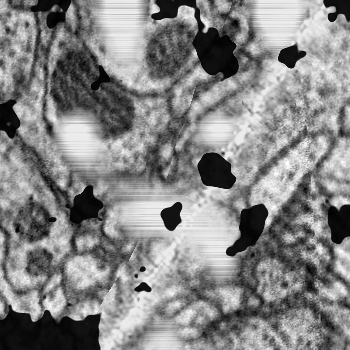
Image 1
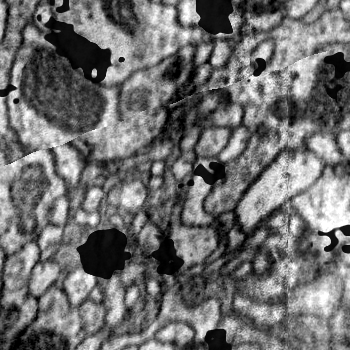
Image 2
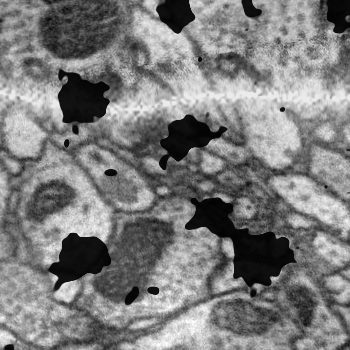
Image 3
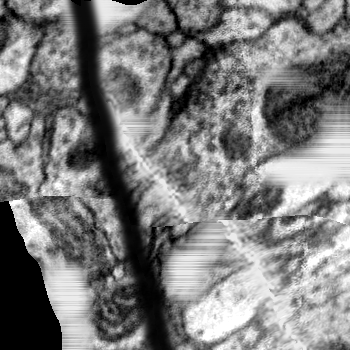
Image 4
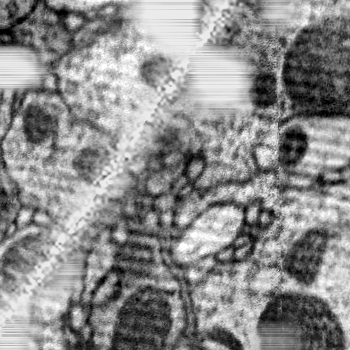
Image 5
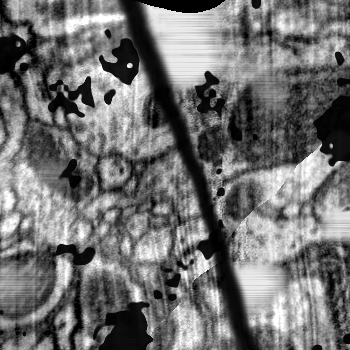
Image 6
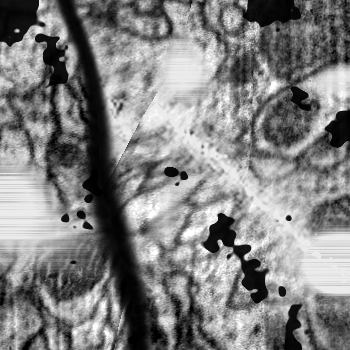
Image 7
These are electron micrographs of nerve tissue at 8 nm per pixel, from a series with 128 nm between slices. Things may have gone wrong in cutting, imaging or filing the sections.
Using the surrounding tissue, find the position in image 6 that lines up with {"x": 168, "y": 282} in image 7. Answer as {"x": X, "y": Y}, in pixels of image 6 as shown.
{"x": 201, "y": 287}

